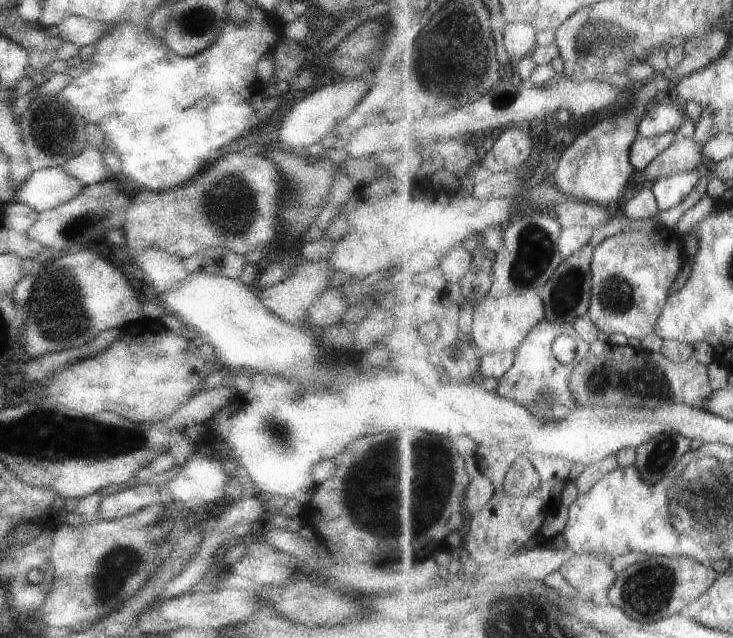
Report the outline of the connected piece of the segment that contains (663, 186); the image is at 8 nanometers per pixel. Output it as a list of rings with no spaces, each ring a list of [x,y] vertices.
[[[700,168],[658,181],[653,190],[660,210],[672,210],[682,204],[698,186],[703,175],[704,170]]]

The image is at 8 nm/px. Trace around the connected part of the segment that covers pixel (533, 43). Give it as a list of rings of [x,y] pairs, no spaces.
[[[510,23],[505,28],[504,45],[510,61],[522,60],[533,54],[539,45],[538,29],[527,23]]]

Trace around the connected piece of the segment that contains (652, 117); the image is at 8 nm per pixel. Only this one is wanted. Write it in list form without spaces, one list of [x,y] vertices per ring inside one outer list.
[[[656,102],[639,127],[639,139],[664,135],[671,131],[679,133],[678,129],[684,124],[686,112],[677,106],[670,106],[664,102]]]

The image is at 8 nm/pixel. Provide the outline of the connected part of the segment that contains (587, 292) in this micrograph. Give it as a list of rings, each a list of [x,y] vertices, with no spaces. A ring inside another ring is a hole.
[[[588,244],[579,252],[566,259],[555,271],[554,277],[542,288],[542,297],[550,322],[570,322],[589,312],[593,298],[593,273],[591,261],[595,254],[593,244]]]

